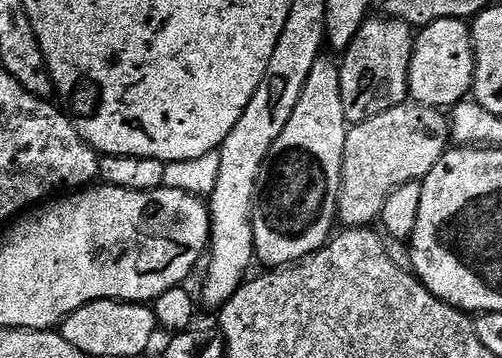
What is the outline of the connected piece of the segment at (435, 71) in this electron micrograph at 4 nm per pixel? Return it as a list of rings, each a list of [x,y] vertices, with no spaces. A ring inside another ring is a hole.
[[[451,17],[423,26],[415,34],[416,45],[412,49],[408,92],[418,105],[455,107],[472,93],[472,76],[476,73],[476,50],[472,46],[472,31],[467,20]]]

